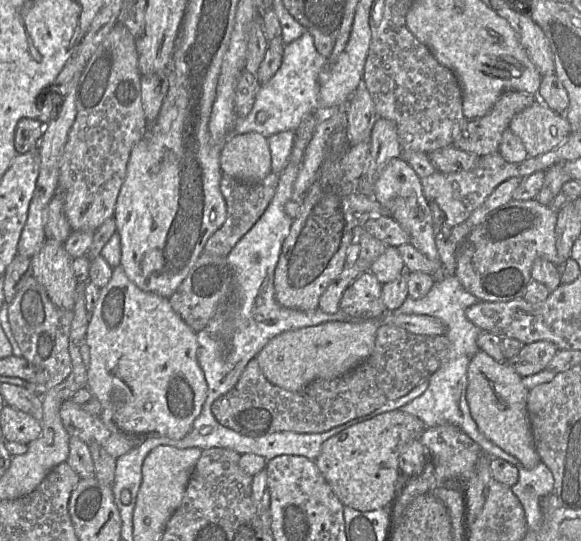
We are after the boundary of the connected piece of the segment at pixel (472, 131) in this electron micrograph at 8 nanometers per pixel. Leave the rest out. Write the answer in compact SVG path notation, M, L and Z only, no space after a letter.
M504 92L486 115L466 121L452 145L479 157L497 153L503 132L514 116L538 100L537 95L529 93Z

